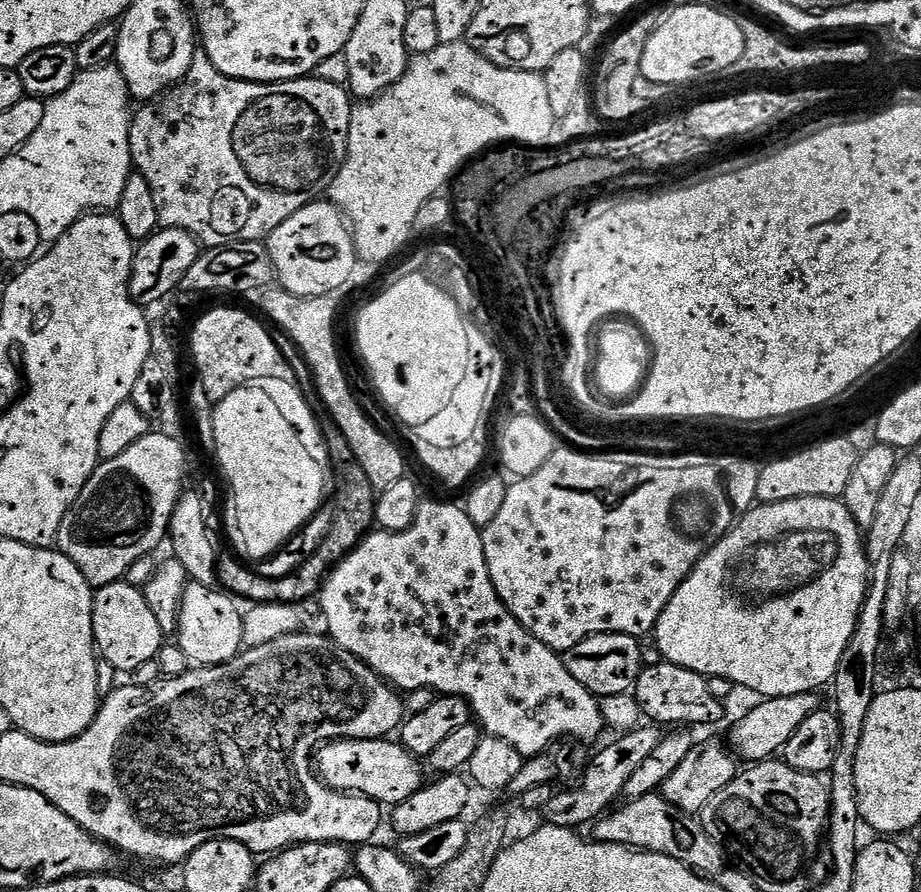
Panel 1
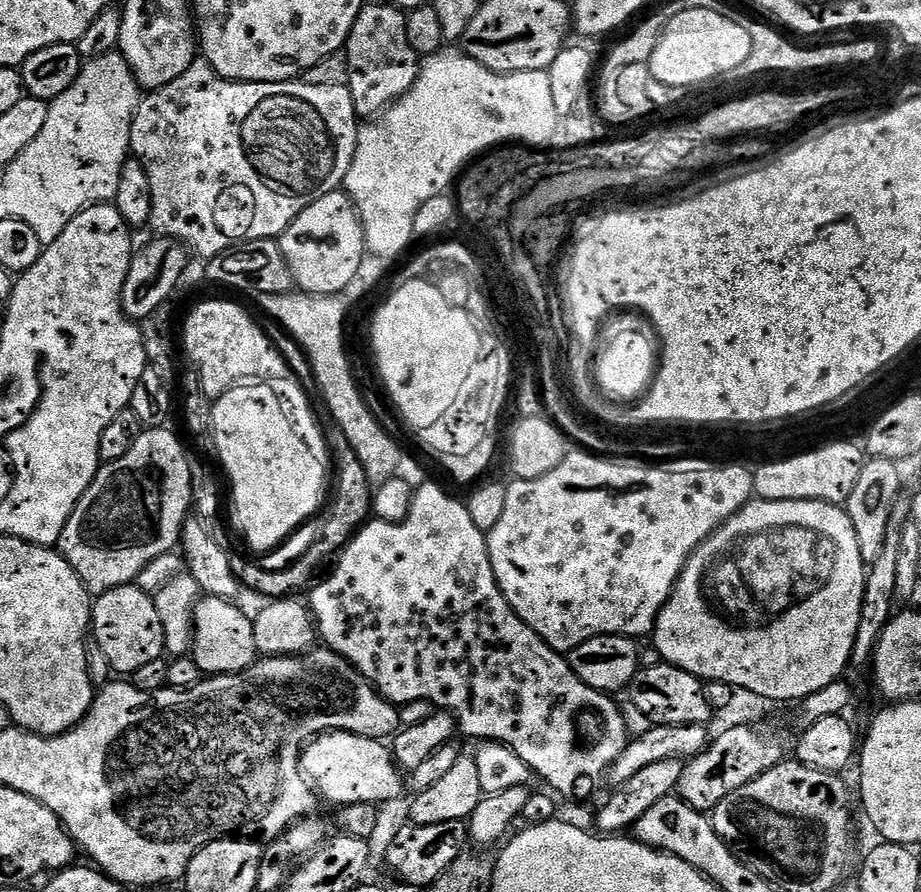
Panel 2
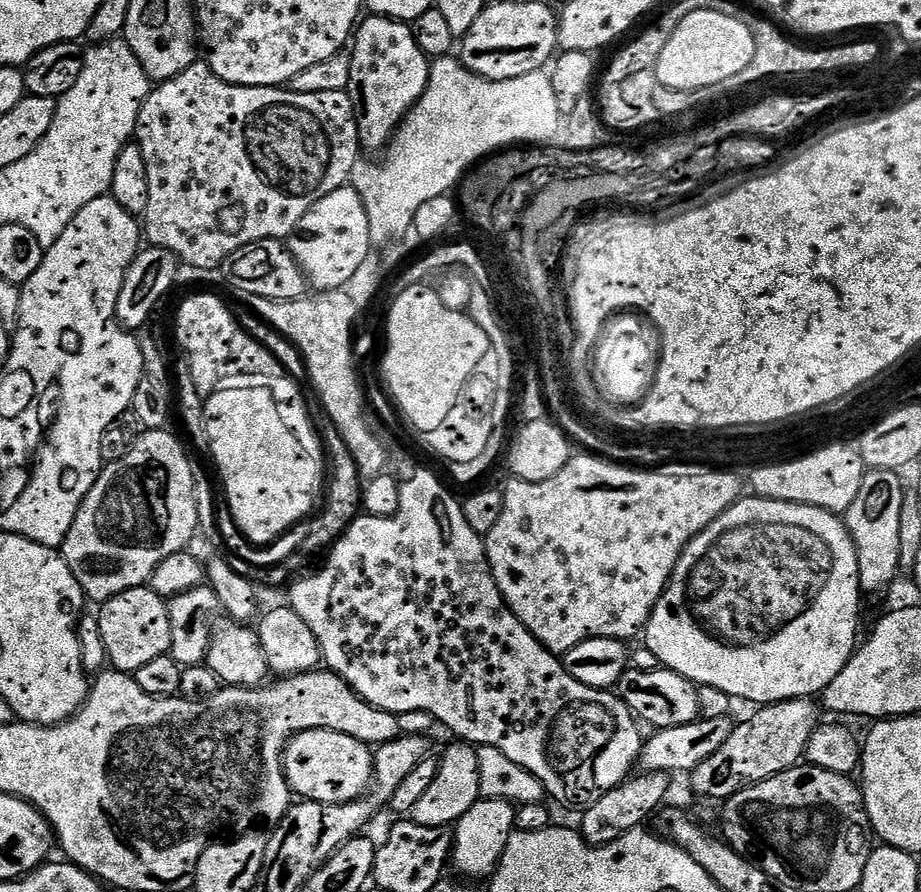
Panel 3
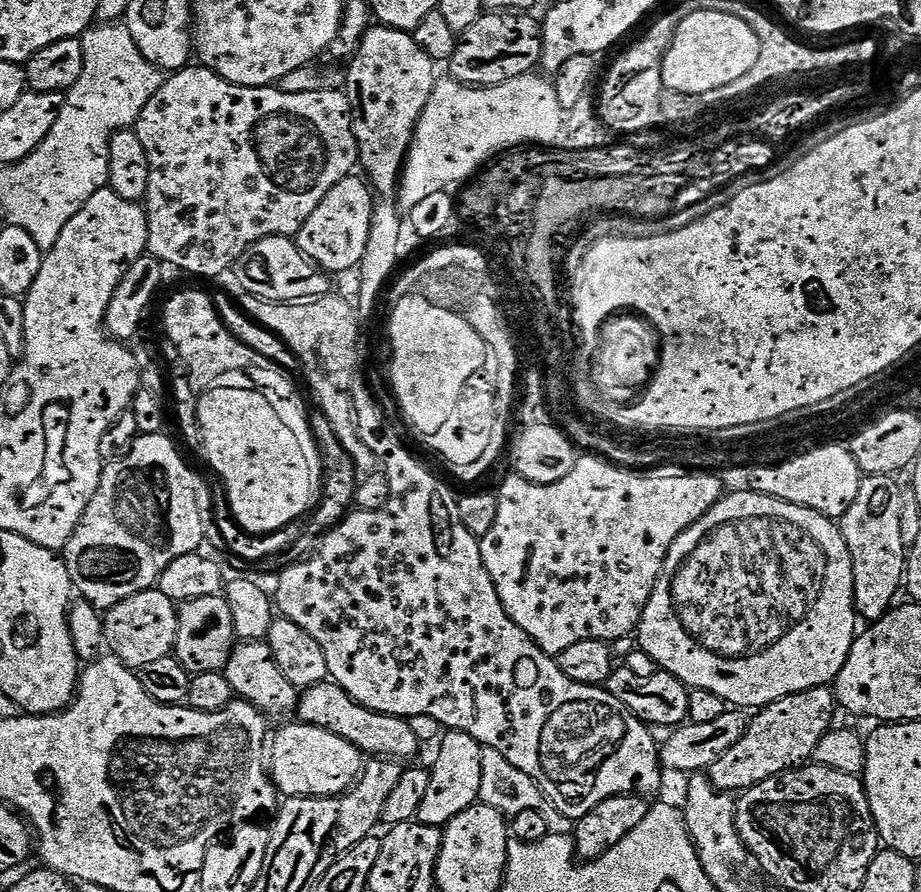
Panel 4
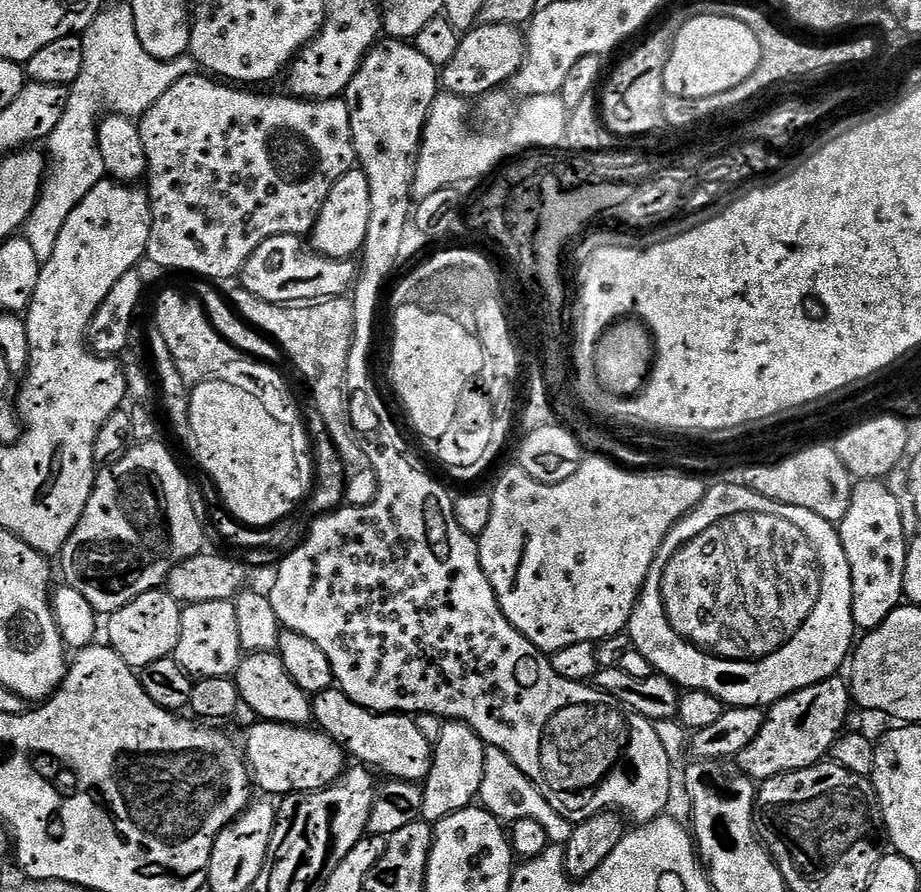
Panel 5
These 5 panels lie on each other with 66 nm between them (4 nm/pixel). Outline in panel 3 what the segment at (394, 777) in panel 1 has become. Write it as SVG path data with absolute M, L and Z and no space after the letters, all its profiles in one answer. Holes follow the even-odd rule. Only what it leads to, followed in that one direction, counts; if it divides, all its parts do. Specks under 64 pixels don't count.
M315 728L298 733L288 741L284 748L284 776L288 786L301 801L313 800L319 804L345 804L357 800L368 791L372 783L372 758L374 752L369 745L358 738L350 738L350 734L335 732L329 728Z

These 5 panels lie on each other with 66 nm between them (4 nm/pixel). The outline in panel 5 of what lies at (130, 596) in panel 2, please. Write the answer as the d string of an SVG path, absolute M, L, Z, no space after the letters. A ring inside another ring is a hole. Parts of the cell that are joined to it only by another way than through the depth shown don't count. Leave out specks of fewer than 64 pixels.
M166 590L147 592L134 602L122 606L122 610L111 613L108 620L107 643L133 670L150 666L150 662L167 660L178 646L182 630L180 613L182 606Z

